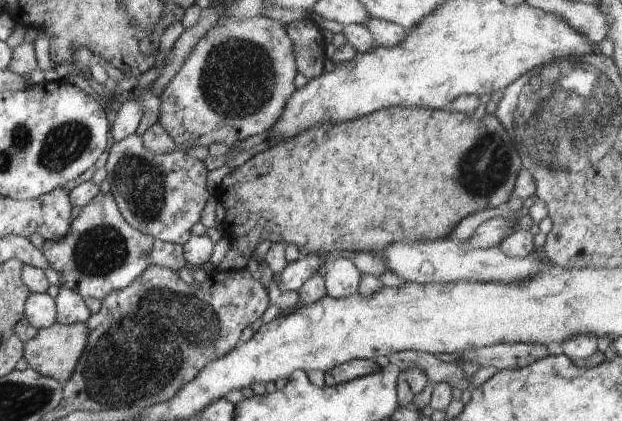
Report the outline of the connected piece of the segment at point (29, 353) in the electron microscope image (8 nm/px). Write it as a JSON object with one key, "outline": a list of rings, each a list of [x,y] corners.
{"outline":[[[55,322],[51,327],[41,328],[33,339],[24,343],[24,357],[37,373],[45,377],[57,379],[62,384],[73,375],[77,362],[89,339],[89,331],[86,323],[60,324]]]}

